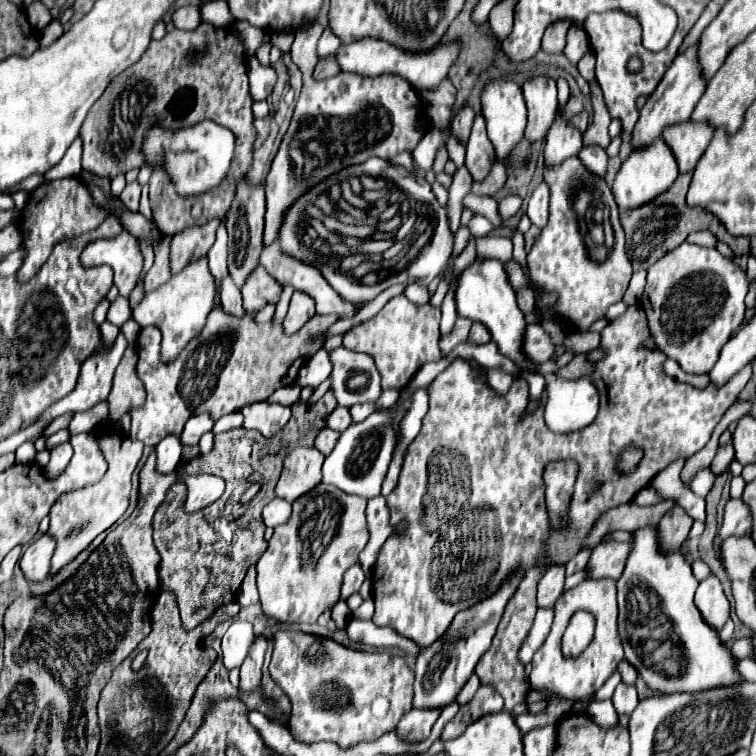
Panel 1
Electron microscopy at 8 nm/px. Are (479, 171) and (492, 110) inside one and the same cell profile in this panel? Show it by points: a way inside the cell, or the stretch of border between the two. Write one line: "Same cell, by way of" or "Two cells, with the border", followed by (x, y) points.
Two cells, with the border (481, 114), (484, 116), (484, 119), (486, 120), (486, 129), (488, 131), (488, 137), (490, 138), (492, 145), (494, 146), (495, 156), (497, 160)

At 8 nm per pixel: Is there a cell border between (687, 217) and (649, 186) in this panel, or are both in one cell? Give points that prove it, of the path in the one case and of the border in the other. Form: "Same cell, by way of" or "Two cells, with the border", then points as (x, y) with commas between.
Two cells, with the border (620, 214), (633, 211), (635, 208), (639, 208), (641, 204), (649, 203), (649, 200), (662, 195), (674, 184), (679, 175)

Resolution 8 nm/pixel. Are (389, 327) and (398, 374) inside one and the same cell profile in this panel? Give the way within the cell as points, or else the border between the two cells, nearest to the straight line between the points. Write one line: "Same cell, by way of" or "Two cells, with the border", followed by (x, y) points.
Same cell, by way of (399, 350)

